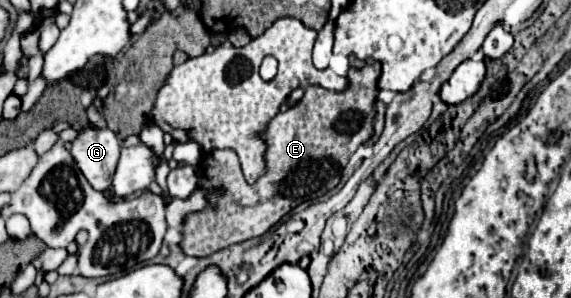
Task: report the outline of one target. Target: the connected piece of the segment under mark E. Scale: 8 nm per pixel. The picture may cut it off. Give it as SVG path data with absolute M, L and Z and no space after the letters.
M378 62L366 64L362 68L350 68L348 78L350 86L344 92L332 92L322 86L310 86L302 100L298 100L294 106L290 106L286 112L280 112L266 128L264 140L268 144L266 152L266 174L256 180L256 184L248 184L242 176L242 168L238 162L238 154L234 150L212 150L204 162L200 164L200 186L224 186L224 194L212 194L214 210L208 206L202 212L190 214L184 222L184 240L182 250L188 256L210 256L222 248L228 248L232 244L244 242L248 238L262 236L268 232L284 214L288 214L292 208L306 200L318 200L328 190L332 190L340 182L342 168L346 166L348 158L356 152L360 144L370 140L374 134L374 118L376 118L376 100L378 100L378 74L382 66Z

